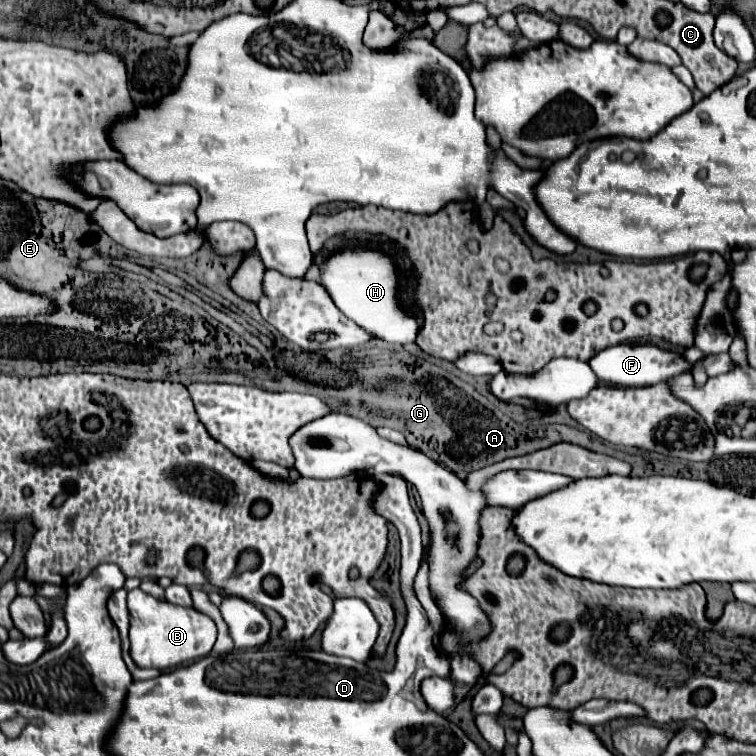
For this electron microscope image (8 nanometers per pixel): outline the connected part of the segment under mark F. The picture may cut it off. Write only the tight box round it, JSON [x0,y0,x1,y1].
[589,343,695,387]

